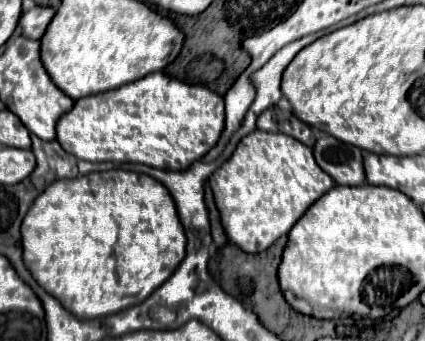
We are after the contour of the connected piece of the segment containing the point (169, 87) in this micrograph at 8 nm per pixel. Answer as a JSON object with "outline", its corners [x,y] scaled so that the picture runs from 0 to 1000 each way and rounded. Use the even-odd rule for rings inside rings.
{"outline":[[[365,211],[336,235],[228,282],[200,282],[176,317],[144,340],[134,411],[153,446],[209,475],[322,475],[374,499],[431,499],[473,469],[515,411],[529,375],[529,299],[482,252],[445,252],[388,211]]]}

